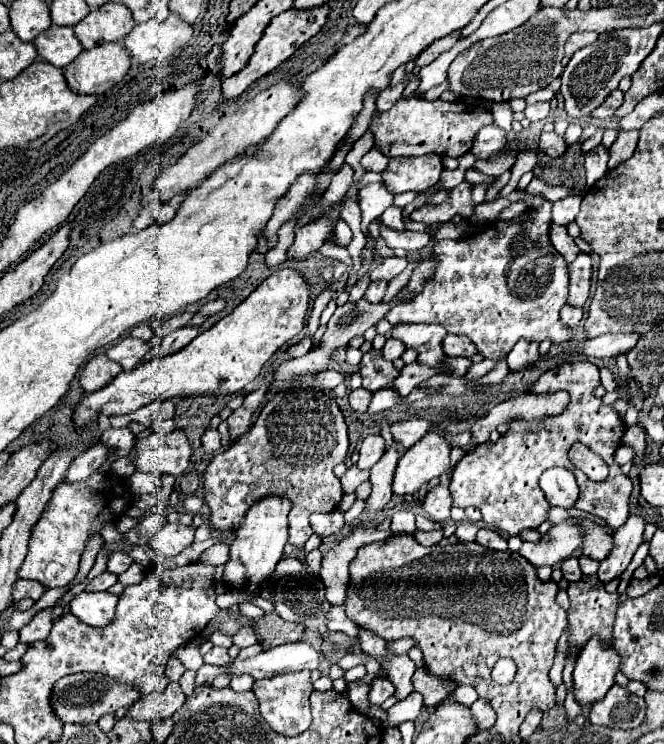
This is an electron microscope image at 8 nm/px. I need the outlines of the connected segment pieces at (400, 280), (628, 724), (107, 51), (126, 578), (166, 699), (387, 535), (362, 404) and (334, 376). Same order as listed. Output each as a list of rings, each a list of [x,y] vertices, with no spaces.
[[[416,258],[416,260],[412,260],[412,262],[406,266],[406,270],[404,270],[400,276],[392,278],[392,280],[388,282],[386,296],[384,296],[384,300],[382,300],[382,302],[390,302],[390,298],[392,298],[392,296],[396,296],[396,294],[398,294],[398,290],[402,290],[402,286],[404,286],[404,284],[408,284],[408,280],[410,280],[410,274],[412,274],[412,268],[416,268],[416,266],[418,266],[418,264],[422,264],[422,262],[424,262],[422,258]]]
[[[614,684],[604,700],[592,704],[590,710],[590,722],[596,726],[608,726],[608,728],[636,728],[644,722],[646,716],[646,702],[644,698],[628,692],[628,688],[622,688]]]
[[[104,42],[104,44],[94,46],[92,50],[82,50],[78,58],[72,64],[68,64],[64,76],[70,90],[76,94],[104,94],[114,84],[118,84],[126,76],[128,70],[130,70],[128,52],[116,42]]]
[[[132,564],[126,572],[122,572],[120,576],[118,576],[118,580],[124,584],[124,586],[130,586],[130,584],[138,584],[140,580],[144,578],[144,572],[142,572],[142,566],[140,564]]]
[[[170,682],[162,692],[152,692],[152,694],[142,696],[136,704],[132,704],[132,708],[128,708],[126,716],[130,720],[156,724],[170,718],[176,710],[182,708],[184,702],[186,702],[186,696],[180,684]]]
[[[354,530],[348,538],[344,538],[340,544],[336,544],[324,558],[322,558],[322,570],[320,580],[326,586],[326,598],[332,606],[344,606],[346,602],[346,590],[350,584],[348,576],[348,564],[356,556],[356,550],[364,544],[376,542],[376,540],[390,540],[394,534],[388,530]]]
[[[358,388],[358,390],[352,390],[348,400],[350,400],[350,408],[356,410],[356,412],[366,412],[368,404],[370,404],[370,398],[372,398],[372,392],[366,390],[366,388]]]
[[[334,370],[320,372],[320,374],[316,374],[316,378],[314,378],[314,382],[316,382],[316,386],[318,386],[320,390],[332,390],[332,388],[336,388],[342,380],[344,380],[344,374],[342,374],[342,372],[334,372]]]

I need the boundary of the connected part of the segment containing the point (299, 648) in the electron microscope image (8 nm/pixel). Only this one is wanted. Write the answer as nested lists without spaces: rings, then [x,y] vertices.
[[[308,642],[282,644],[280,648],[270,648],[260,652],[256,658],[234,660],[226,666],[230,674],[252,674],[254,678],[272,678],[294,670],[316,670],[318,652]]]

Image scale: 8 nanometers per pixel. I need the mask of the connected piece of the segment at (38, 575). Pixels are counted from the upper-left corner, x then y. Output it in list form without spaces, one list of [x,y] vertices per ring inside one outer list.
[[[96,470],[88,480],[82,482],[60,482],[58,488],[52,492],[52,498],[48,500],[40,520],[30,530],[28,556],[18,570],[18,578],[38,580],[46,588],[60,588],[70,584],[80,568],[80,560],[88,540],[94,534],[100,534],[100,530],[108,522],[114,522],[116,518],[126,514],[130,506],[132,492],[126,488],[124,478],[114,474],[112,470]]]

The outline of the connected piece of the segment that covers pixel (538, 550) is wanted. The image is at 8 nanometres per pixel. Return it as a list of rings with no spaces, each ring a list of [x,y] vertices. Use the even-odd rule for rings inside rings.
[[[574,520],[554,524],[538,542],[524,542],[520,554],[534,566],[558,566],[580,546],[580,526]]]

